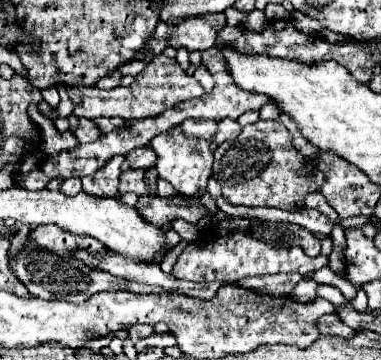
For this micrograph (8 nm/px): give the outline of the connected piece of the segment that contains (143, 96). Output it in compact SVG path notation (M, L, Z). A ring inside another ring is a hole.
M164 54L154 56L154 60L134 76L134 82L126 88L112 88L112 90L102 90L102 88L84 88L84 86L74 86L68 90L74 110L78 118L100 118L100 116L120 116L124 120L144 120L144 118L154 118L160 112L190 100L194 96L202 96L204 88L198 84L194 76L188 76L174 58L168 58Z

